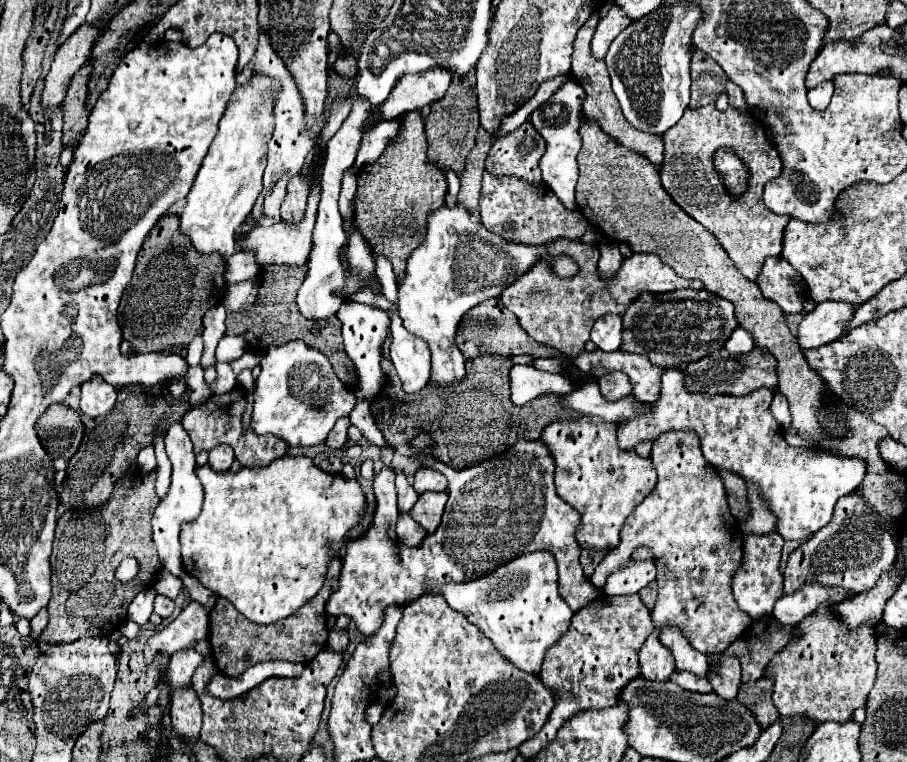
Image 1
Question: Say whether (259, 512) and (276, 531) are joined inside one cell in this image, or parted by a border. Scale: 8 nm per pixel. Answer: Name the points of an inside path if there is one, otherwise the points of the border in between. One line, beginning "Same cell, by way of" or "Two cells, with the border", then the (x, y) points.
Same cell, by way of (273, 531)

